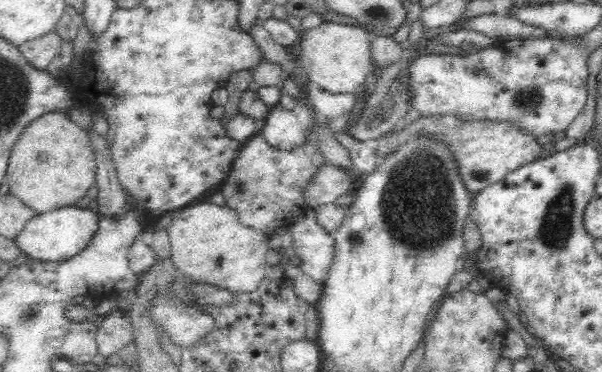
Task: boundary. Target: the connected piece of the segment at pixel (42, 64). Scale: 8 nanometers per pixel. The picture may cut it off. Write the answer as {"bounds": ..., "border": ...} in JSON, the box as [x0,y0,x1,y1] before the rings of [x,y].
{"bounds":[18,31,63,71],"border":[[[49,31],[37,39],[23,43],[18,48],[21,55],[33,66],[41,71],[47,70],[49,63],[59,55],[63,39],[56,31]]]}

